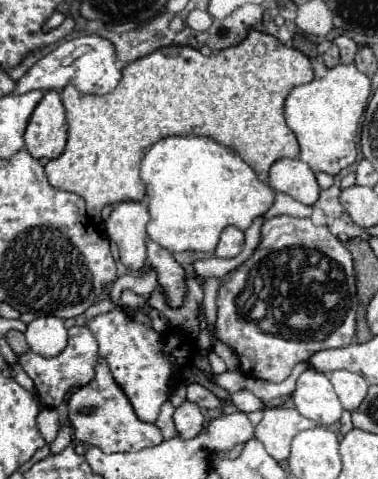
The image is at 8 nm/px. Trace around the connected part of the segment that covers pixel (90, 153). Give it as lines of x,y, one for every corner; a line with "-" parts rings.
250,31
248,37
220,53
204,57
198,49
188,45
160,47
154,53
128,63
122,71
120,85
108,95
82,95
76,87
68,85
62,91
68,121
68,143
60,157
46,163
46,175
54,189
76,193
84,199
86,215
91,222
101,222
100,211
104,205
122,201
140,201
144,185
140,181
140,161
146,151
160,139
170,135
202,135
234,149
252,169
260,181
268,179
268,169
282,157
298,157
300,147
284,121
284,101
296,85
314,79
310,59
280,43
276,37

